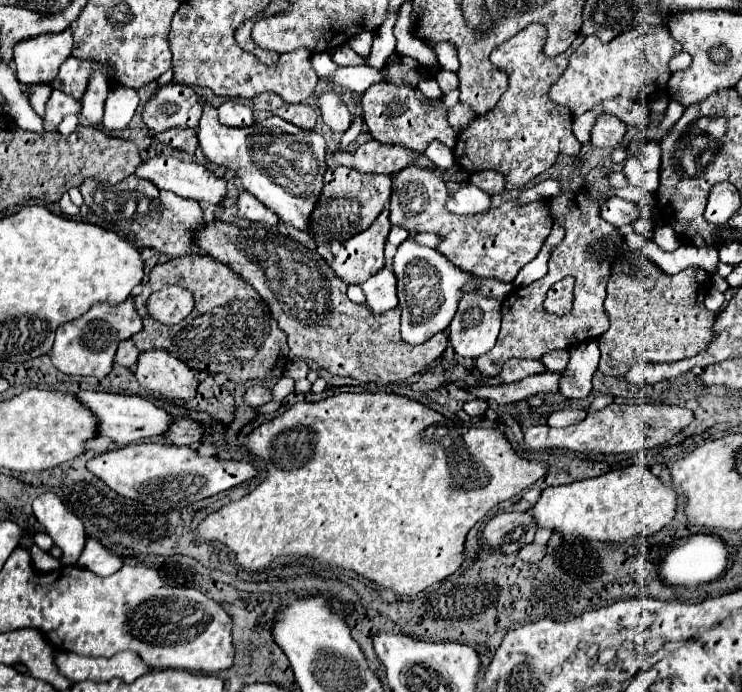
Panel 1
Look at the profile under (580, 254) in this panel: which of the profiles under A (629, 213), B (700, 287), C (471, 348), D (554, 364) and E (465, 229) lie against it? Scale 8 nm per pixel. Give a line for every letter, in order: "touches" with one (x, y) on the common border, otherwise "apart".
A: touches (605, 219)
B: touches (609, 280)
C: touches (497, 335)
D: touches (554, 349)
E: touches (549, 212)

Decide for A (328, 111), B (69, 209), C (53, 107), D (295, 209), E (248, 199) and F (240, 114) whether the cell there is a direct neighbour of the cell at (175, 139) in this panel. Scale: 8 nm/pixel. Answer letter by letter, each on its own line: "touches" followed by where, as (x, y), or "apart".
A: apart
B: apart
C: apart
D: touches (197, 137)
E: apart
F: apart

